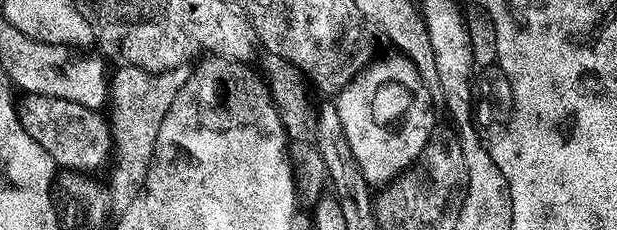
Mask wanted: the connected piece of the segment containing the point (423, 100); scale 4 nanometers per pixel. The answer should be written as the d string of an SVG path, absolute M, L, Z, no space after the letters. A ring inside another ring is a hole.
M402 53L394 54L385 56L380 63L364 66L337 96L351 156L371 185L387 185L402 175L423 152L436 126L432 100L415 71L415 64Z

